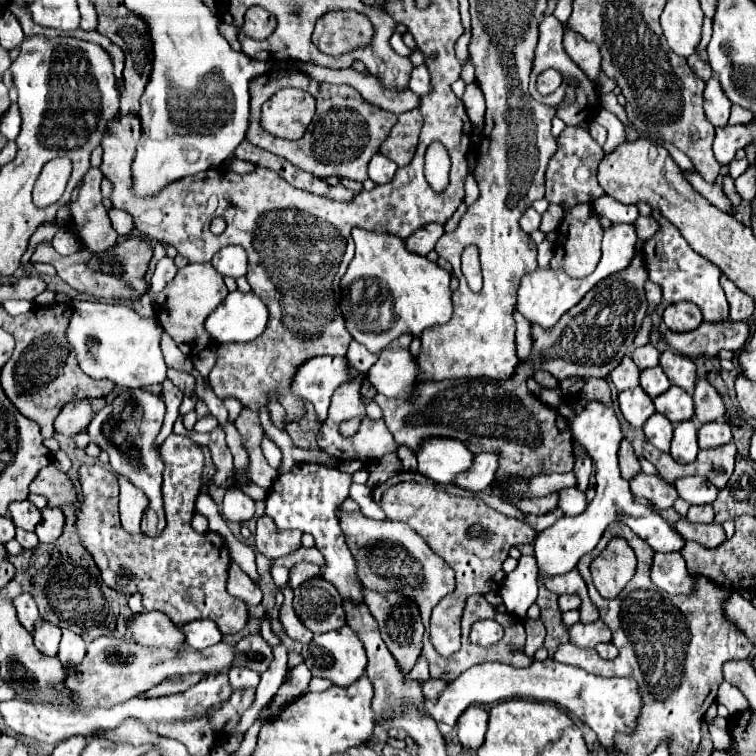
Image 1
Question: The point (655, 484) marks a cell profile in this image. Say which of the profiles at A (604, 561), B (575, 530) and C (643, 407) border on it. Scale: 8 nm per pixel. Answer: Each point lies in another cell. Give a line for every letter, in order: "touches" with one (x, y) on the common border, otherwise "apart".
A: apart
B: touches (630, 488)
C: apart

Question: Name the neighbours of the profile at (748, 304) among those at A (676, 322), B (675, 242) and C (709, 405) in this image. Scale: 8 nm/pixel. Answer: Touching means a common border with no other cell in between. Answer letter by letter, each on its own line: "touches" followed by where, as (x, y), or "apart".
A: apart
B: touches (725, 296)
C: apart

